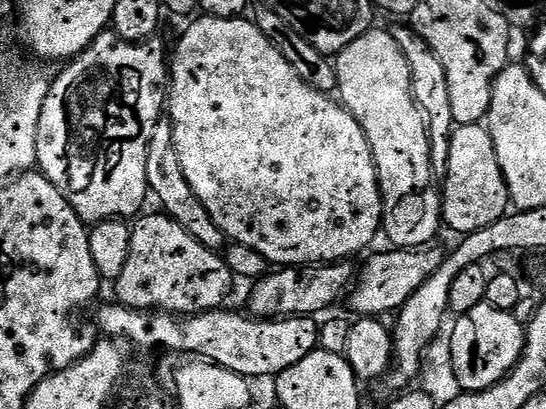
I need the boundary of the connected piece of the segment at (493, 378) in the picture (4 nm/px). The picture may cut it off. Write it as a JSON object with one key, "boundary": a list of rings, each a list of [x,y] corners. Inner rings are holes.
{"boundary":[[[480,304],[470,312],[458,315],[458,325],[455,336],[451,339],[451,358],[454,360],[454,370],[462,392],[482,392],[495,386],[519,362],[525,350],[526,329],[517,321],[518,317],[512,312],[504,312],[490,304]]]}

